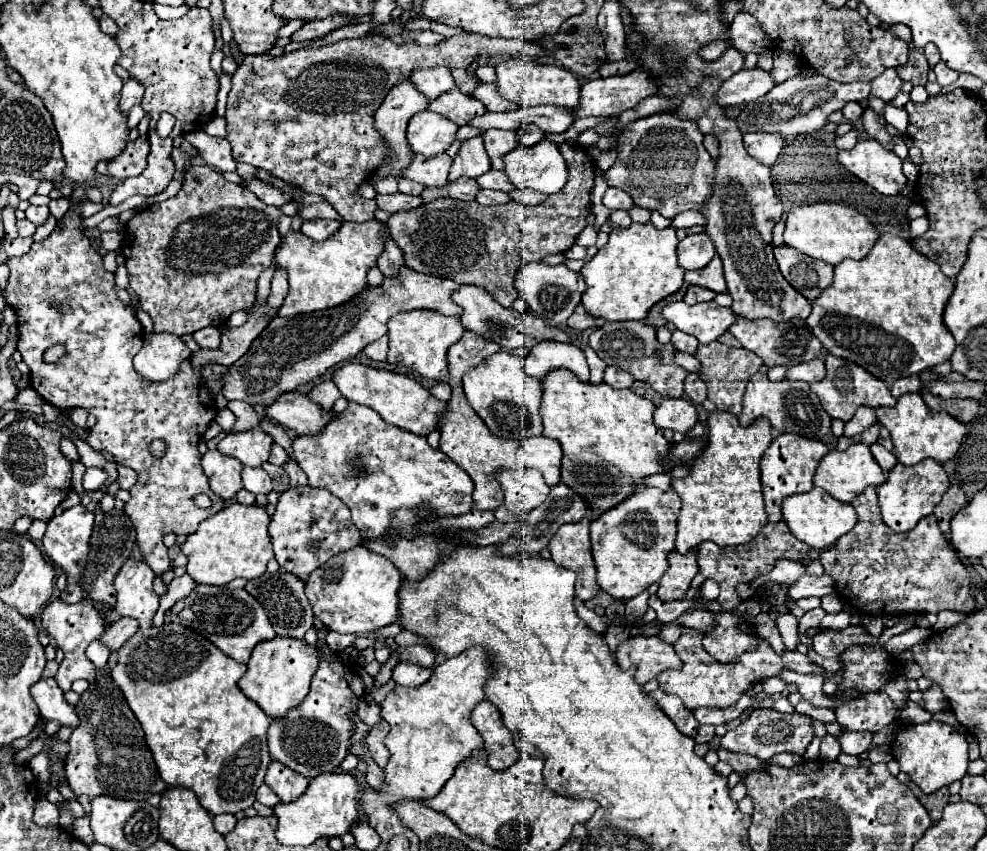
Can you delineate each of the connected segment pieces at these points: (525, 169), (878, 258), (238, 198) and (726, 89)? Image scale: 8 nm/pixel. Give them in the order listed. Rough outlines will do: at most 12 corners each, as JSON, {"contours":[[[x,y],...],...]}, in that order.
{"contours":[[[550,140],[504,156],[516,188],[554,194],[568,166]],[[884,234],[806,324],[886,386],[946,362],[954,280]],[[208,166],[122,252],[154,332],[256,300],[280,214]],[[740,70],[716,92],[720,106],[748,104],[774,86],[770,72]]]}

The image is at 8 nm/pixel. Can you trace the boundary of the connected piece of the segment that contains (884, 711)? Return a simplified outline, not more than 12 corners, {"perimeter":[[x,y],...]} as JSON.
{"perimeter":[[888,694],[836,700],[844,730],[878,732],[896,720]]}

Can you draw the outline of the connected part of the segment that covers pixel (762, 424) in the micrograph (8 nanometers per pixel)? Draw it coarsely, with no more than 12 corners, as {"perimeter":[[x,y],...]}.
{"perimeter":[[768,418],[708,420],[686,478],[680,554],[746,544],[768,524],[760,458]]}

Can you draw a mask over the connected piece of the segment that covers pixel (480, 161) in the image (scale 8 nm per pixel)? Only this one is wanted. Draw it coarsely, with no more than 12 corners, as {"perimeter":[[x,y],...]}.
{"perimeter":[[482,138],[462,144],[448,180],[478,178],[490,170]]}

